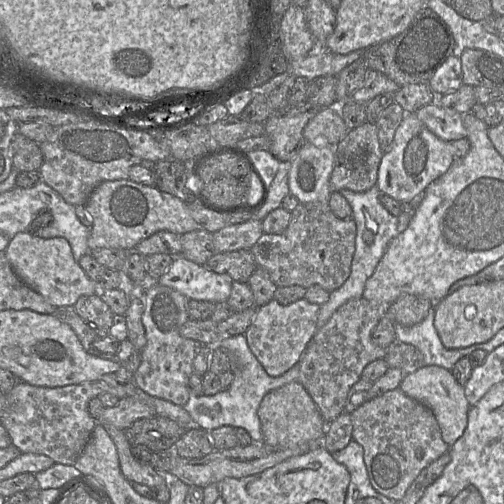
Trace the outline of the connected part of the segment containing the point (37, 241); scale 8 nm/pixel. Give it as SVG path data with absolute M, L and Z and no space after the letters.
M19 232L10 239L4 253L16 275L55 307L74 306L81 296L98 294L101 297L105 290L102 282L95 282L85 274L65 238L46 239L29 232Z

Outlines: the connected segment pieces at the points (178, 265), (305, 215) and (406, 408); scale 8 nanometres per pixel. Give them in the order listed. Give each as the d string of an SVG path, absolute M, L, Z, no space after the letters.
M174 256L169 269L157 280L160 285L178 291L187 299L213 303L228 300L232 282L230 276L213 272L183 256Z
M299 202L282 234L263 233L250 250L257 267L266 269L277 287L319 285L332 292L350 275L356 232L355 221L336 217L328 202Z
M399 387L364 402L350 416L352 439L363 447L363 458L371 485L377 492L396 502L405 496L420 472L450 448L442 438L440 426L432 410L406 395Z

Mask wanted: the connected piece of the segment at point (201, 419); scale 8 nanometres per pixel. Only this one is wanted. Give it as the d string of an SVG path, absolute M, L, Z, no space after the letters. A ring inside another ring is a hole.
M237 334L224 338L213 347L224 348L235 357L237 368L234 380L226 390L218 392L215 395L190 395L188 402L183 408L190 414L199 428L203 430L211 432L221 426L244 428L250 434L253 442L263 442L263 435L258 417L258 407L260 402L268 392L290 382L299 382L300 369L298 362L281 376L272 377L267 374L263 366L252 353L244 334ZM214 405L220 406L220 413L216 417L210 417L199 412L200 406L211 408Z

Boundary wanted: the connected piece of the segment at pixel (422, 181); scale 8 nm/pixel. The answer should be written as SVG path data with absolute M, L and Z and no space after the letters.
M406 113L397 128L392 144L381 158L377 188L399 202L411 201L421 195L430 183L442 176L454 162L451 144L434 135L416 117Z

